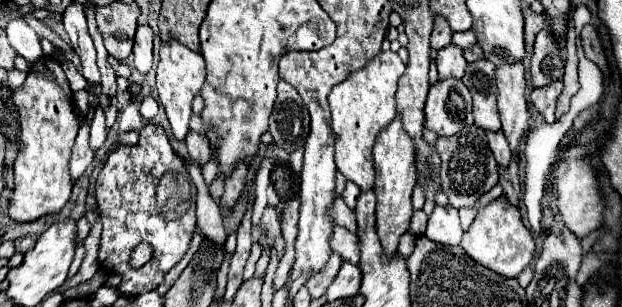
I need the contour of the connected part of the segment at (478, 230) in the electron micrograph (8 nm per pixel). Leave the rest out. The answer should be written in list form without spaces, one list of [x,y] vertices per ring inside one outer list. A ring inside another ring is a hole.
[[[504,196],[478,210],[472,226],[464,232],[460,246],[468,256],[472,256],[472,260],[506,278],[518,278],[518,274],[534,260],[536,254],[534,238],[530,230],[524,226],[520,218],[520,210],[512,206]]]

